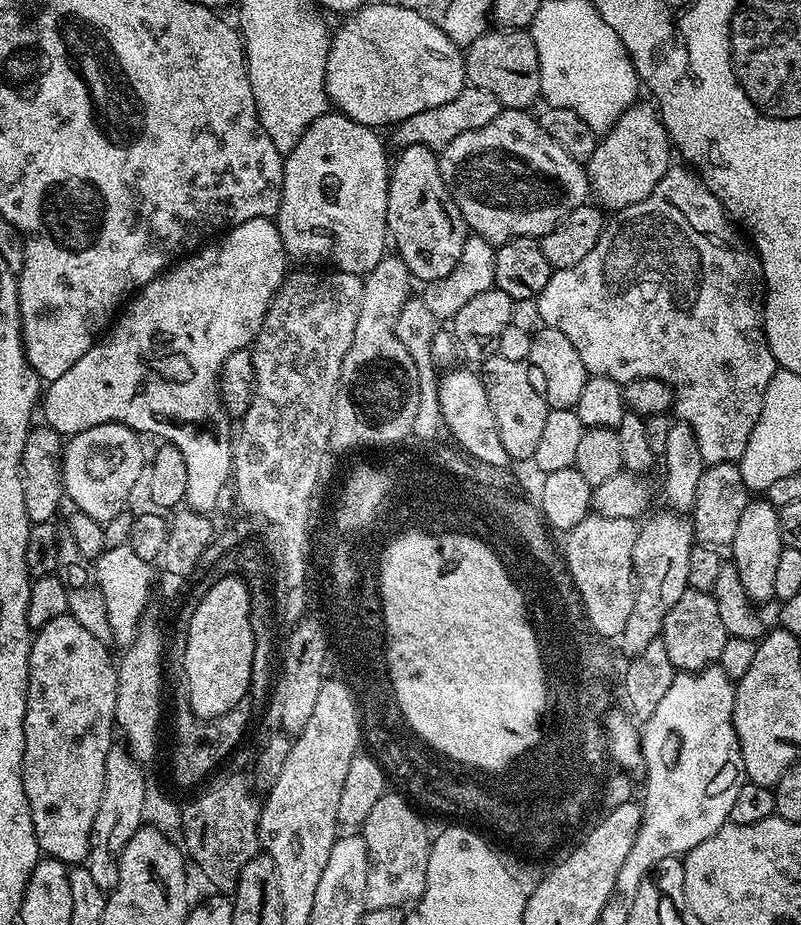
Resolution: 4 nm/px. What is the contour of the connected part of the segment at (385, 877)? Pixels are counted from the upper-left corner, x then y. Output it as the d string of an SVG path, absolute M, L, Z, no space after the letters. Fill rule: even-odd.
M388 790L382 798L378 798L374 810L370 810L370 815L366 817L366 822L362 826L362 835L370 862L370 870L366 874L368 908L404 908L419 900L420 895L426 890L426 862L432 846L430 832L428 836L428 828L415 810L417 811L403 795Z

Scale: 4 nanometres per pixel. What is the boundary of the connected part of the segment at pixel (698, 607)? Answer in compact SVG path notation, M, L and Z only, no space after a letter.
M691 590L684 592L682 598L674 602L670 614L666 614L662 639L666 642L666 654L670 654L670 662L677 672L701 672L704 668L713 667L719 661L722 650L726 650L728 638L726 626L722 626L722 617L718 614L718 602L714 602L709 593Z

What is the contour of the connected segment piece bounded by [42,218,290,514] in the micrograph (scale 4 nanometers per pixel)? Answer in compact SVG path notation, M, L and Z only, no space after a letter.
M250 218L250 222L240 224L236 228L229 228L227 232L219 237L218 242L212 242L207 246L201 247L198 254L189 254L183 257L163 274L157 276L155 280L152 280L146 287L135 293L134 299L127 305L127 308L129 307L128 313L126 313L126 308L123 315L107 329L103 339L93 344L90 350L86 350L86 354L82 354L82 358L78 358L78 362L74 362L74 366L70 366L70 370L66 370L66 374L62 374L62 378L51 381L47 385L46 391L42 396L43 423L65 438L74 436L82 430L93 428L99 424L124 424L137 434L149 432L152 436L161 436L159 438L161 441L178 446L178 450L182 450L182 459L186 462L184 504L193 508L196 512L211 513L213 511L211 508L219 502L220 495L224 492L224 487L229 487L232 478L232 458L234 455L234 449L232 449L232 440L234 444L234 424L224 408L224 403L220 401L220 371L226 362L226 358L230 358L232 352L245 351L252 341L256 339L258 330L268 313L268 307L272 305L276 291L282 286L284 277L288 275L289 271L290 257L282 246L282 234L278 234L278 226L275 219Z

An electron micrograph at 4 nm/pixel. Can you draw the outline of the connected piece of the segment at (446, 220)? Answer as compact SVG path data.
M415 144L400 148L398 154L400 157L397 160L395 157L390 168L386 202L386 222L395 255L406 262L410 274L417 281L441 280L458 266L470 229L442 178L437 153Z

